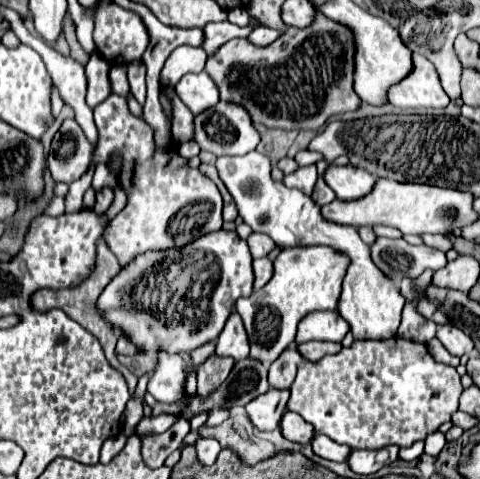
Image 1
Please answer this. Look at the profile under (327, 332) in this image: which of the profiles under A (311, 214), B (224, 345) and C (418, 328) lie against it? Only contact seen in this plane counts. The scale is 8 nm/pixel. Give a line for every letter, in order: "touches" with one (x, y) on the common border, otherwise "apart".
A: touches (344, 319)
B: apart
C: apart

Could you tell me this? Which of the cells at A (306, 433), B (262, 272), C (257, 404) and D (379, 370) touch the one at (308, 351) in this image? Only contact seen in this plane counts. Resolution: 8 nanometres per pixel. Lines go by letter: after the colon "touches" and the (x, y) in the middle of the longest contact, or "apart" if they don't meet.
A: apart
B: apart
C: apart
D: touches (322, 356)

